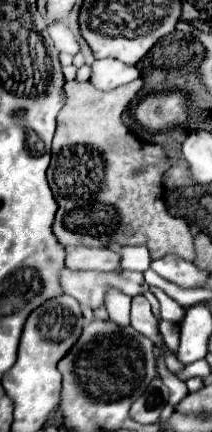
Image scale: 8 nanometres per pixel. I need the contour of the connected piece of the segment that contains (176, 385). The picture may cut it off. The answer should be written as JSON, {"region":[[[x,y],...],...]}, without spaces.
{"region":[[[161,349],[160,358],[158,361],[158,373],[161,376],[161,380],[167,384],[167,388],[171,390],[171,396],[169,396],[169,404],[171,406],[175,406],[189,390],[187,390],[187,386],[185,386],[185,382],[183,380],[179,380],[177,376],[173,376],[169,370],[167,370],[165,361],[164,361],[164,351]]]}

